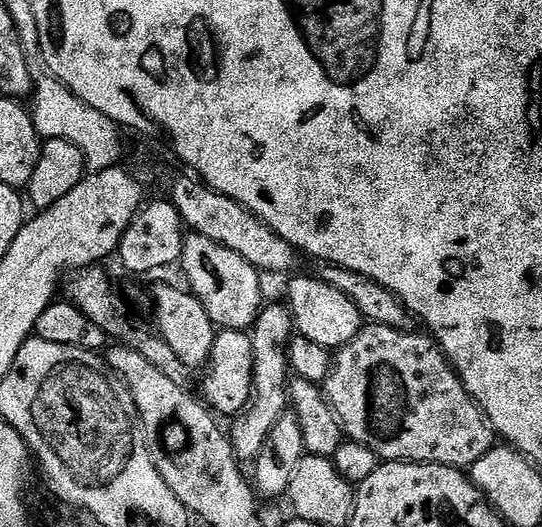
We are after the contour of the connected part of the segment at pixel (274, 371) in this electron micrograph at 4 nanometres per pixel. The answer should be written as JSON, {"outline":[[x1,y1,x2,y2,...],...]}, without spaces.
{"outline":[[283,301,272,302,261,309,256,323,250,327,250,337,254,348,254,380,252,381,252,401,250,405,235,419,230,429,232,447,237,459,244,464,255,463,268,444,268,437,278,424,278,420,289,409,288,383,290,367,288,365,288,345,294,337,292,310]]}

